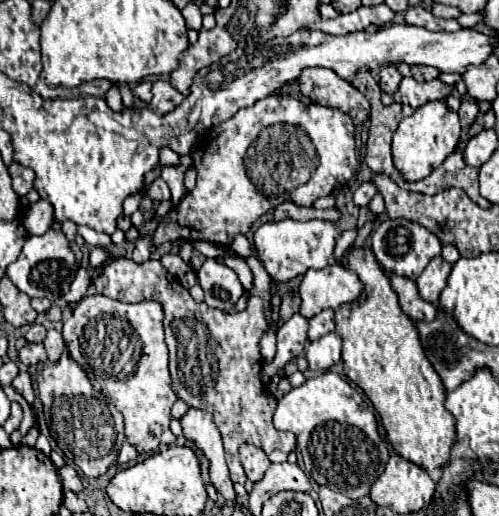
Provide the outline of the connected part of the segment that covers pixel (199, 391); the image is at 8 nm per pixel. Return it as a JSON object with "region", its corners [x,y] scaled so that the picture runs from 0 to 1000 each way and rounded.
{"region":[[[230,496],[186,539],[194,566],[214,578],[230,578],[242,585],[311,581],[327,593],[343,752],[355,771],[363,771],[379,791],[399,791],[427,802],[427,818],[447,845],[451,891],[463,915],[463,930],[479,938],[491,934],[491,915],[479,895],[479,864],[487,857],[503,857],[527,868],[535,880],[543,880],[547,872],[563,872],[571,880],[591,872],[591,845],[583,845],[583,837],[551,833],[547,798],[555,775],[539,760],[531,760],[531,748],[519,736],[519,717],[527,702],[519,682],[519,659],[535,640],[531,597],[539,601],[543,589],[543,535],[531,527],[511,496],[491,500],[491,508],[507,527],[507,554],[499,562],[499,585],[491,605],[471,609],[419,597],[411,585],[395,589],[371,558],[363,570],[359,543],[351,535],[339,535],[319,504],[271,512],[263,500]]]}

